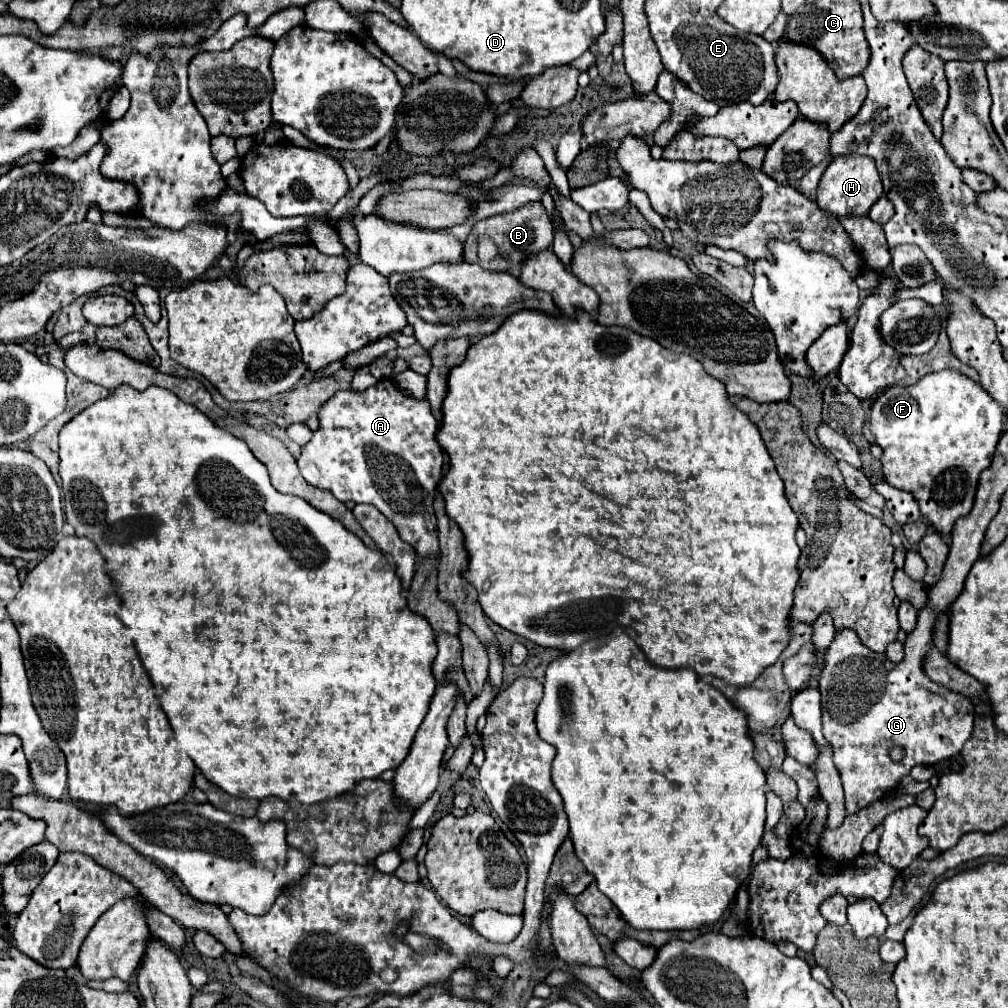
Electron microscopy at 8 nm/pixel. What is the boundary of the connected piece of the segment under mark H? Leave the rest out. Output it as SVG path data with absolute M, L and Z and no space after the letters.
M837 156L827 166L819 188L817 204L821 210L827 210L833 216L865 216L869 208L881 198L883 184L875 168L875 160L869 156Z

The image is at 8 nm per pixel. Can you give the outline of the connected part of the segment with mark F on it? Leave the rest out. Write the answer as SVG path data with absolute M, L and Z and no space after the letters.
M941 370L939 374L927 374L927 378L921 378L915 386L893 386L885 390L871 406L869 428L883 448L881 462L887 482L911 492L929 518L929 524L949 538L955 520L969 514L973 506L979 474L991 466L1003 430L1003 408L981 384L955 370Z

